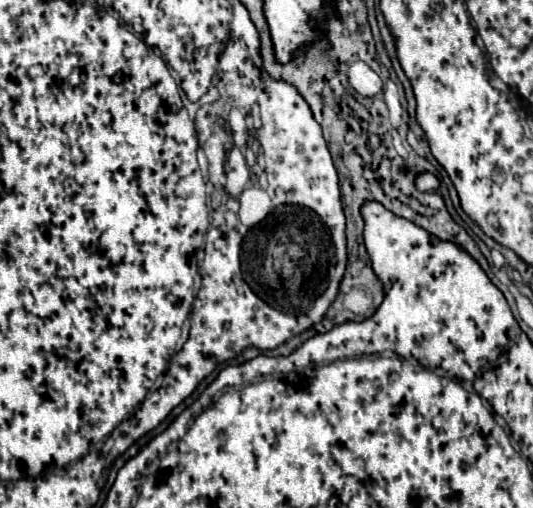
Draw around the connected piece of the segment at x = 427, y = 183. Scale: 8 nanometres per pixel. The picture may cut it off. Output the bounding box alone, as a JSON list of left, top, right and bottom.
[415,172,439,192]

